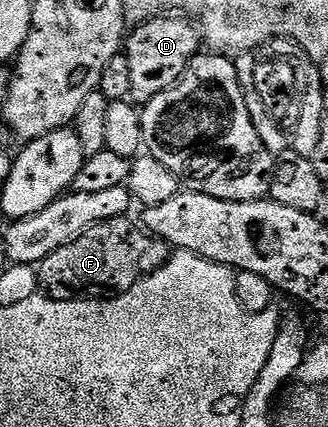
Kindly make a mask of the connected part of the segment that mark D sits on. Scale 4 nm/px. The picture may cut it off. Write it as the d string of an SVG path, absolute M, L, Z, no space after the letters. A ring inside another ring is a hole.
M159 17L139 23L129 32L124 43L124 53L132 72L132 99L144 105L156 93L177 83L186 74L186 67L199 54L200 31L189 18Z

